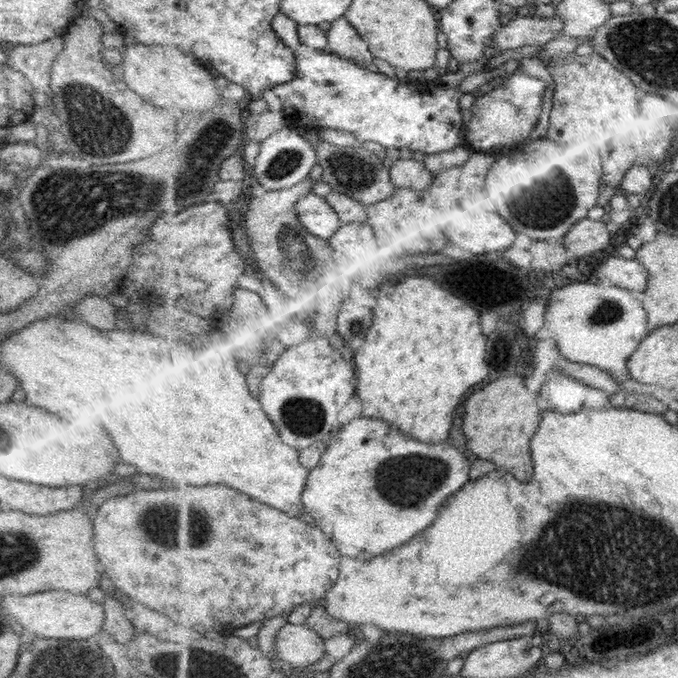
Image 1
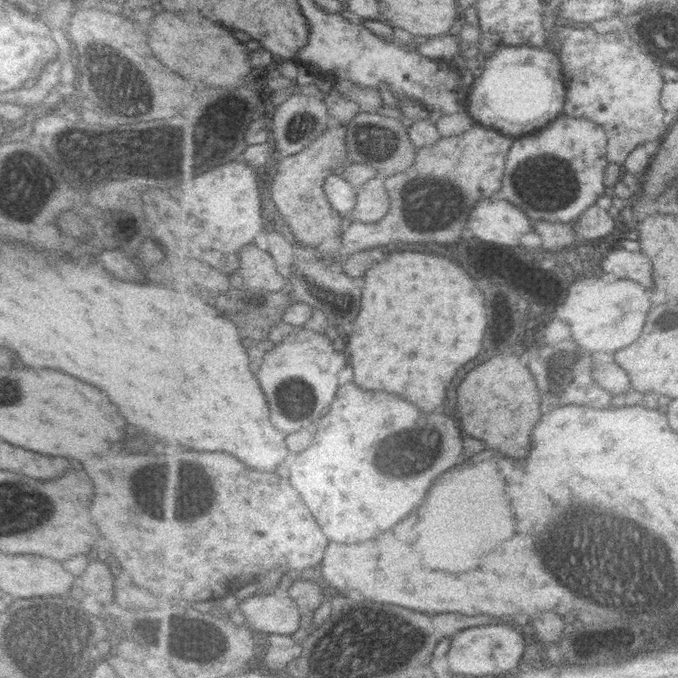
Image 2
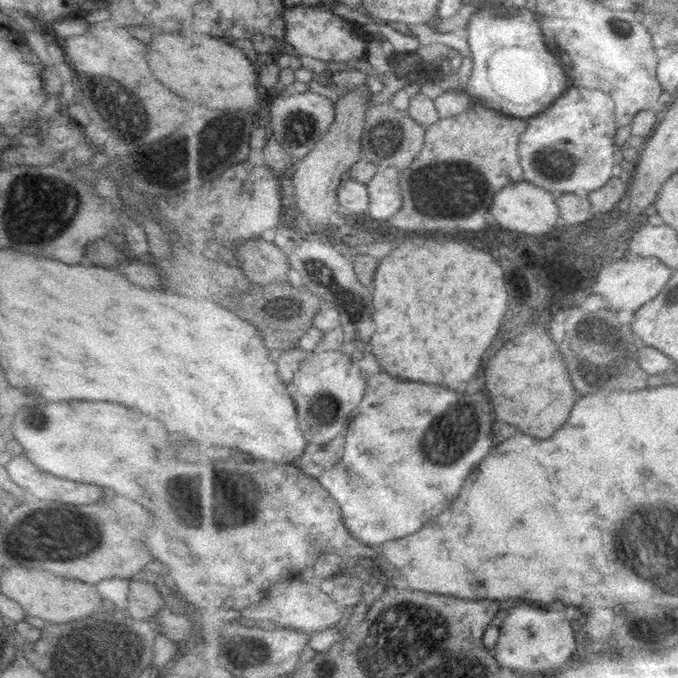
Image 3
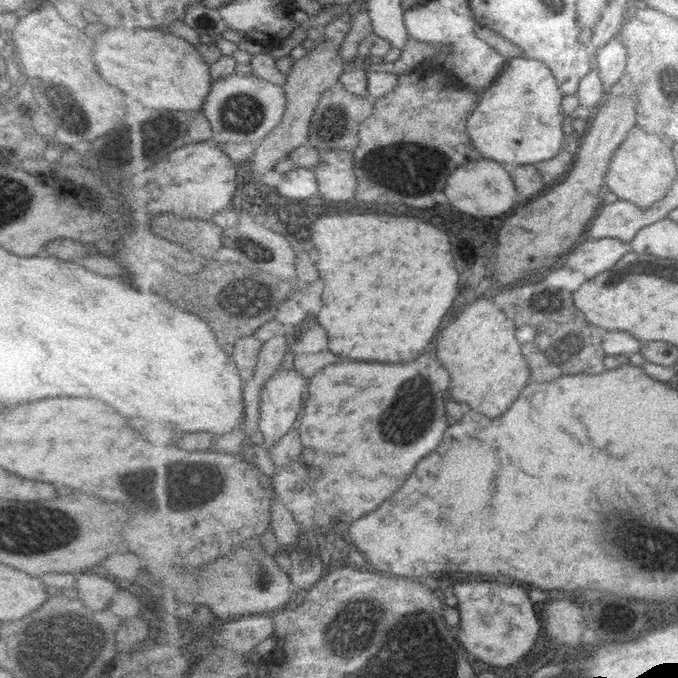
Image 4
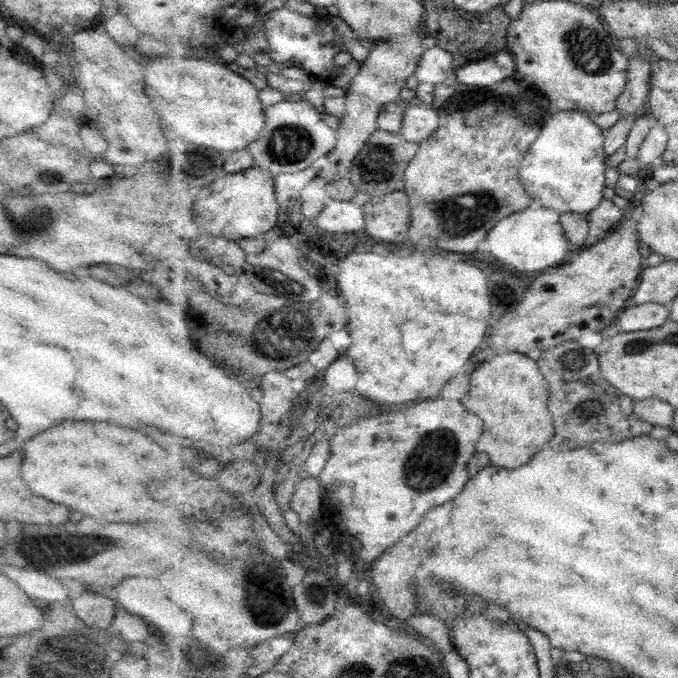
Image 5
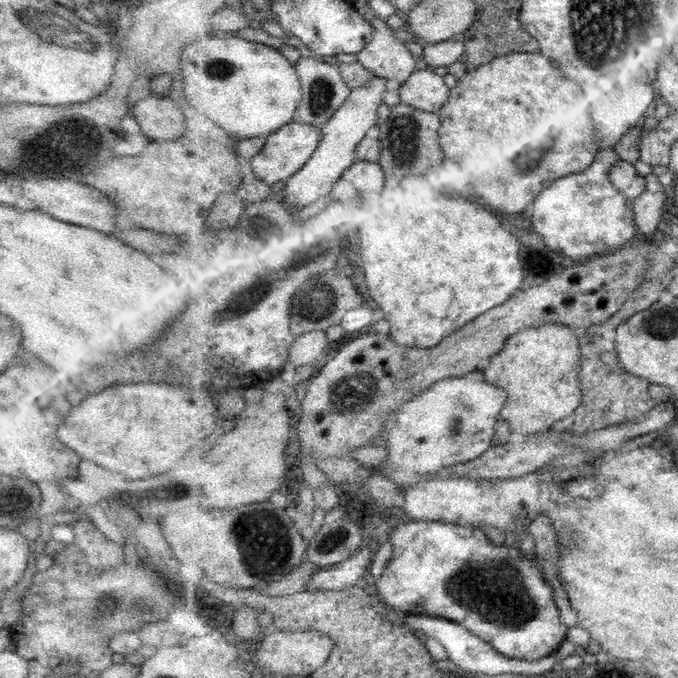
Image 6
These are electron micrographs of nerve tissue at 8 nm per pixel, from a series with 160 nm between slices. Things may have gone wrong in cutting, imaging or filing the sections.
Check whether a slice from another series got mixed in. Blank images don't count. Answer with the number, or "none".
none

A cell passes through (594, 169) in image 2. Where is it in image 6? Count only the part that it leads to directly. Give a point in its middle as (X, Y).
(618, 113)

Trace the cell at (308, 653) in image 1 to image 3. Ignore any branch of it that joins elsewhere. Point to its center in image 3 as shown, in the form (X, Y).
(298, 605)

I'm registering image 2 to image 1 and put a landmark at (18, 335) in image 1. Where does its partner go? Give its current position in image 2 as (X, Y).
(29, 290)

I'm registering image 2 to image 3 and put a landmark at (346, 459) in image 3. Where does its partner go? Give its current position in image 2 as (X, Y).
(314, 458)

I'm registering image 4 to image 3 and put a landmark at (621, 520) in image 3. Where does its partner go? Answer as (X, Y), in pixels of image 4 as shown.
(577, 498)

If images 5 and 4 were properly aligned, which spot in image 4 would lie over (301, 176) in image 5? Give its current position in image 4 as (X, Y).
(260, 138)

